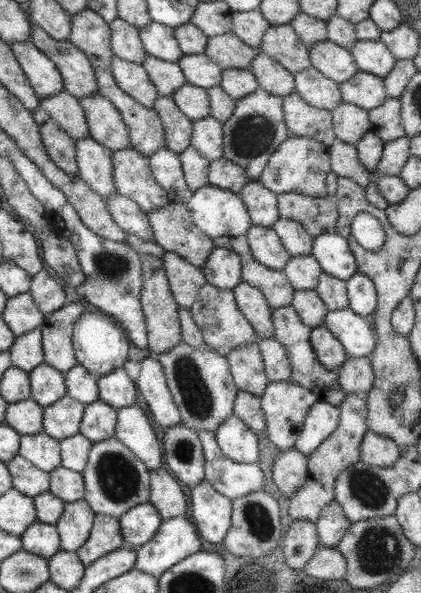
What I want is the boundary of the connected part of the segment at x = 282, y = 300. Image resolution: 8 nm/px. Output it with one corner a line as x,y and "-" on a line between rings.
218,237
213,239
216,247
236,251
243,262
243,281
258,288
265,294
274,309
290,306
295,300
295,288
282,270
274,270
256,260
248,244
248,237

